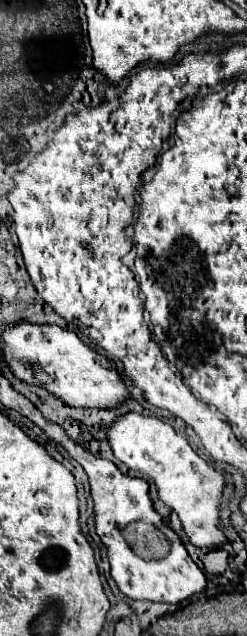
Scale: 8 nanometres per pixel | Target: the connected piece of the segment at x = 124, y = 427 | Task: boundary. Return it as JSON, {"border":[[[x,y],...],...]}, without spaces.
{"border":[[[129,412],[109,426],[109,444],[121,462],[153,478],[159,498],[179,514],[187,536],[197,548],[215,548],[227,544],[225,530],[219,524],[219,504],[223,498],[225,478],[219,470],[197,456],[189,442],[167,422]]]}

